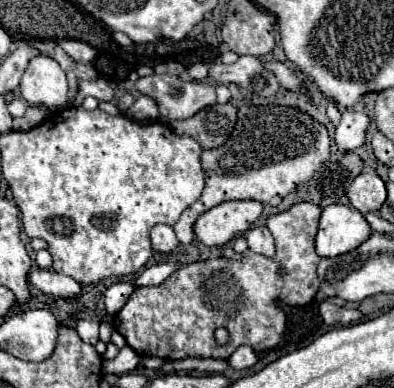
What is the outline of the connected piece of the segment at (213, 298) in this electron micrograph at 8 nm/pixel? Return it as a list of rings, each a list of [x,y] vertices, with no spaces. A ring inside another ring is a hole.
[[[296,203],[290,209],[270,215],[266,221],[274,243],[276,255],[264,257],[250,249],[242,253],[240,259],[206,259],[180,267],[174,271],[164,283],[154,287],[136,287],[128,297],[126,305],[120,313],[114,315],[114,329],[126,339],[126,343],[140,353],[142,357],[160,357],[160,359],[186,359],[186,357],[212,357],[212,359],[228,359],[240,345],[250,345],[254,351],[266,351],[276,347],[286,331],[286,307],[308,305],[318,291],[318,275],[316,267],[320,257],[314,249],[314,237],[318,231],[322,207],[314,203]],[[278,267],[286,269],[286,275],[280,277],[276,273]],[[224,327],[230,335],[226,345],[218,345],[214,339],[214,331]]]

